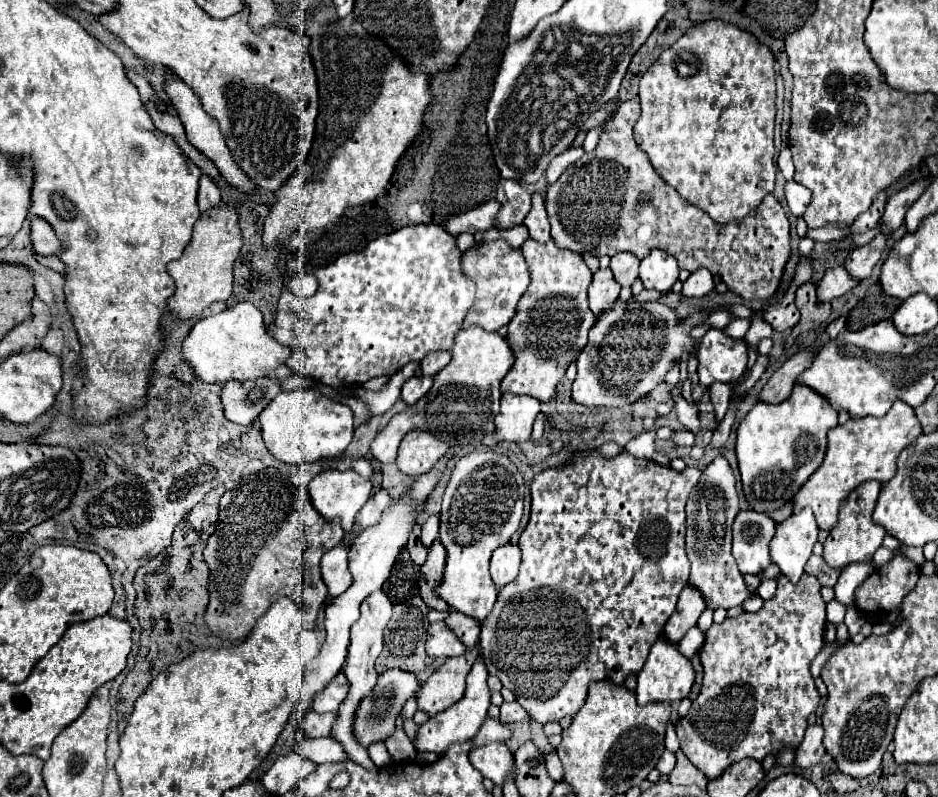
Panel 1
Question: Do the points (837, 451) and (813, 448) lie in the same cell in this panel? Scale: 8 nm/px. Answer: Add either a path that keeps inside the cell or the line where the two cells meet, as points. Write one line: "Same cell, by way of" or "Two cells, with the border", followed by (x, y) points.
Two cells, with the border (792, 501), (798, 489), (801, 489), (801, 486), (816, 472), (816, 469), (822, 466), (822, 461), (826, 456), (827, 432), (839, 425)

